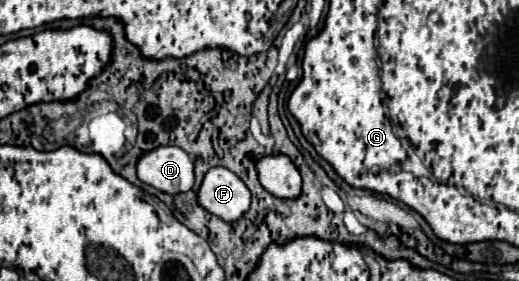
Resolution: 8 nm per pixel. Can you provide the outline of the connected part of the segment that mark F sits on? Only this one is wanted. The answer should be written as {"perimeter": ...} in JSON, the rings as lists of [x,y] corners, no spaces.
{"perimeter":[[[226,167],[210,169],[198,191],[198,203],[228,223],[242,219],[242,215],[250,209],[250,199],[250,189]]]}

